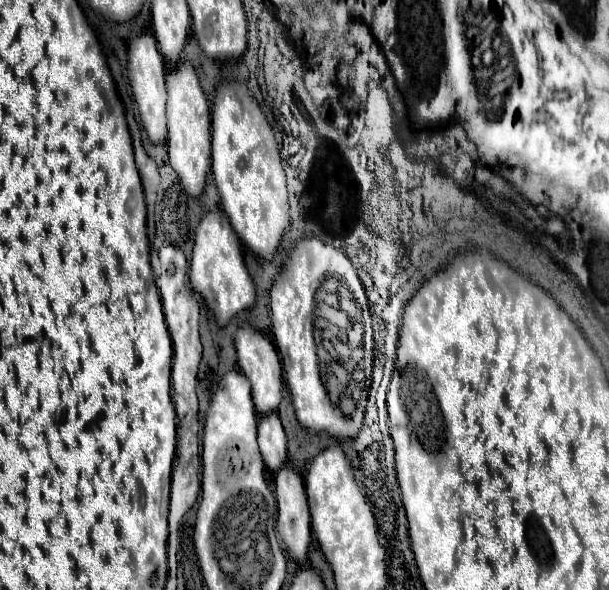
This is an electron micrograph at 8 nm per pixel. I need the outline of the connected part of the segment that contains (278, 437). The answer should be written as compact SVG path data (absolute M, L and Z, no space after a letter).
M276 412L258 414L258 444L268 470L278 470L286 462L286 434Z

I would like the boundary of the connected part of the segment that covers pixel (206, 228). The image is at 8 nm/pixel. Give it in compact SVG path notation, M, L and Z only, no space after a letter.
M220 208L210 210L196 226L194 254L190 262L190 282L192 288L204 296L208 308L214 312L216 322L220 326L224 326L232 316L236 316L244 308L254 306L254 298L256 298L254 282L244 266L240 240L232 230L230 220Z

